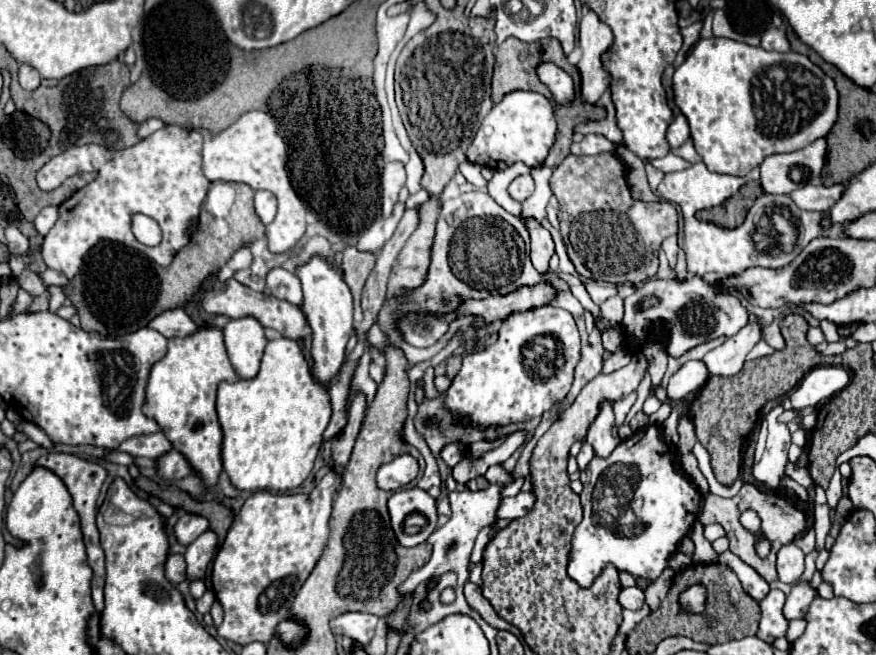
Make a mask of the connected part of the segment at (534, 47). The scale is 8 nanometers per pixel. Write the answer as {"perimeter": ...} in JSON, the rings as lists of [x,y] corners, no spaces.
{"perimeter":[[[509,37],[505,39],[497,53],[495,53],[495,73],[493,73],[493,103],[499,103],[499,99],[503,99],[503,95],[511,93],[511,91],[537,91],[537,93],[543,93],[543,95],[549,95],[549,89],[539,81],[537,77],[537,65],[543,63],[543,61],[551,61],[555,63],[557,67],[565,69],[573,79],[575,83],[579,85],[579,71],[575,65],[571,65],[561,49],[561,43],[557,39],[541,39],[541,41],[535,41],[535,43],[523,43],[515,37]]]}

